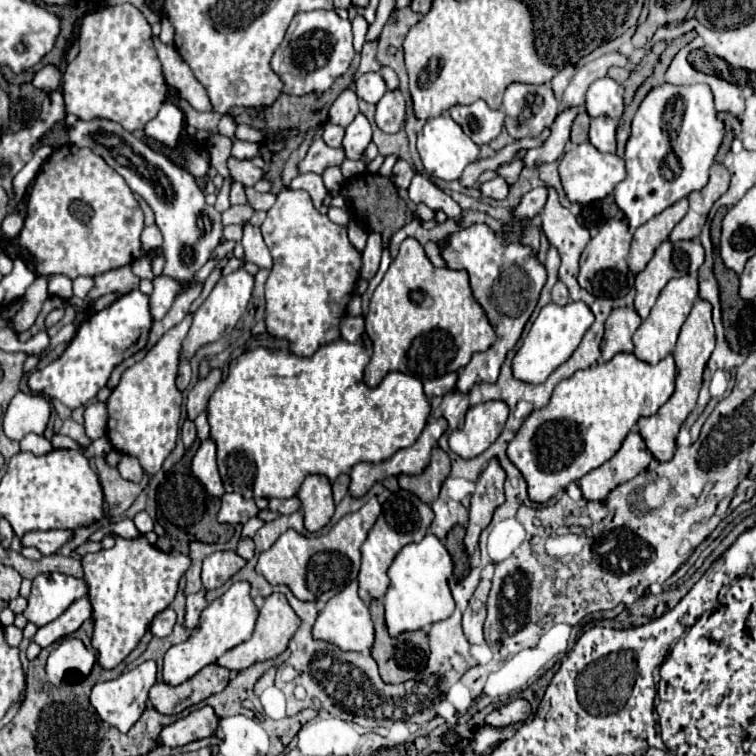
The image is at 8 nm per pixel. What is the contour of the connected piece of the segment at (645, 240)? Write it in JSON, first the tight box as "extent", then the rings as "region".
{"extent":[627,199,689,273],"region":[[[681,199],[679,203],[667,207],[667,211],[659,213],[655,219],[649,219],[641,227],[637,227],[633,241],[631,241],[631,253],[627,257],[627,265],[633,273],[639,273],[645,269],[645,265],[653,257],[655,249],[663,241],[667,241],[675,223],[679,223],[685,217],[687,207],[689,207],[687,199]]]}

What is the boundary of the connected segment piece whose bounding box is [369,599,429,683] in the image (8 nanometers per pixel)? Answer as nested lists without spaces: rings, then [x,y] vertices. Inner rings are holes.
[[[373,599],[369,603],[369,609],[371,609],[371,619],[375,623],[375,643],[373,643],[371,655],[379,665],[381,679],[385,683],[405,683],[409,679],[415,679],[427,665],[427,657],[429,657],[427,633],[425,631],[411,631],[411,633],[403,633],[393,639],[393,637],[389,637],[387,625],[383,619],[383,603],[379,599]]]

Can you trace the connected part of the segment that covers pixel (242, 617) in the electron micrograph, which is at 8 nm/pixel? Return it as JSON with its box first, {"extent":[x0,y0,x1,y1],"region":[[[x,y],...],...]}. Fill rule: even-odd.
{"extent":[163,581,257,685],"region":[[[237,581],[233,583],[219,599],[207,605],[207,609],[199,617],[199,627],[195,627],[185,643],[173,645],[165,653],[165,667],[163,667],[163,681],[169,685],[179,685],[199,673],[203,667],[215,663],[223,653],[233,649],[235,645],[251,639],[257,621],[257,607],[249,595],[249,583]]]}

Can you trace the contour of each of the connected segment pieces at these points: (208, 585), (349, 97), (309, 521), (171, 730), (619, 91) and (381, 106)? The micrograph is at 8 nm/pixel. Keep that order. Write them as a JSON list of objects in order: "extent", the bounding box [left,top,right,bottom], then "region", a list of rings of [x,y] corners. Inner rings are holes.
[{"extent":[203,551,245,591],"region":[[[215,551],[203,561],[203,587],[207,591],[221,587],[229,577],[233,577],[241,567],[245,567],[245,559],[235,551]]]},{"extent":[329,89,359,127],"region":[[[345,89],[337,99],[335,103],[331,105],[329,109],[329,121],[335,123],[335,125],[341,125],[341,127],[347,127],[355,115],[359,113],[359,107],[357,107],[357,95],[353,89]]]},{"extent":[297,475,335,531],"region":[[[309,475],[303,481],[297,497],[301,499],[303,505],[307,531],[319,531],[329,523],[335,505],[333,505],[331,481],[325,475]]]},{"extent":[159,707,219,747],"region":[[[201,707],[197,711],[191,711],[187,717],[181,717],[163,727],[159,733],[159,741],[167,747],[181,747],[191,741],[213,735],[217,725],[219,717],[215,715],[213,707]]]},{"extent":[587,77,623,119],"region":[[[611,77],[595,79],[587,91],[587,113],[619,119],[623,115],[623,87]]]},{"extent":[375,89,405,134],"region":[[[399,89],[387,91],[377,103],[375,123],[385,133],[394,134],[405,123],[405,99]]]}]

